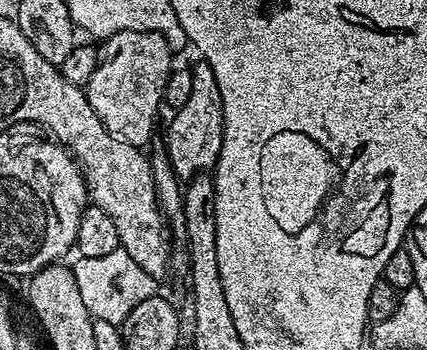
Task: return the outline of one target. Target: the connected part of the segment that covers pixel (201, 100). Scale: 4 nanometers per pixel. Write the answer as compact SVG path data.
M201 59L197 66L192 66L191 72L191 99L172 114L163 138L171 167L181 179L192 179L212 170L223 143L223 99L219 95L219 83L215 83L215 71Z

